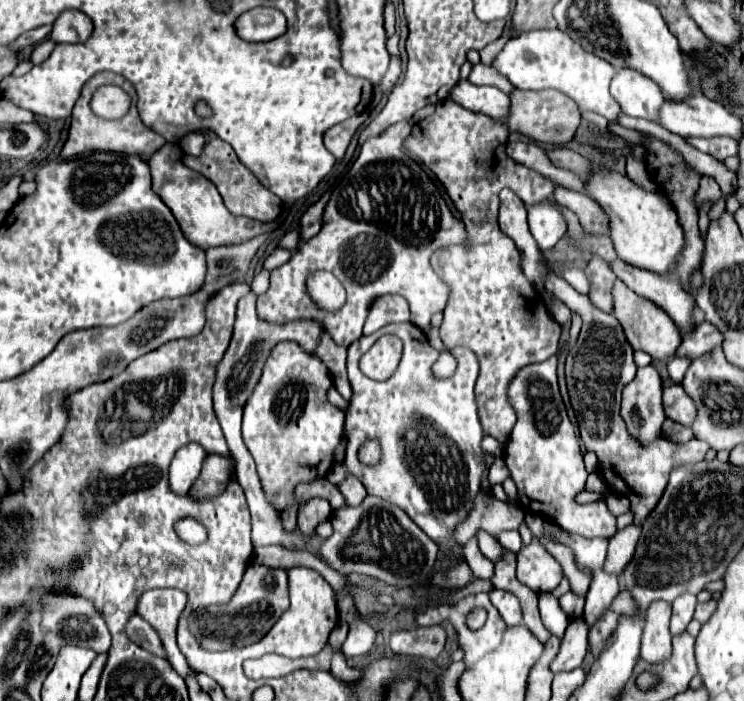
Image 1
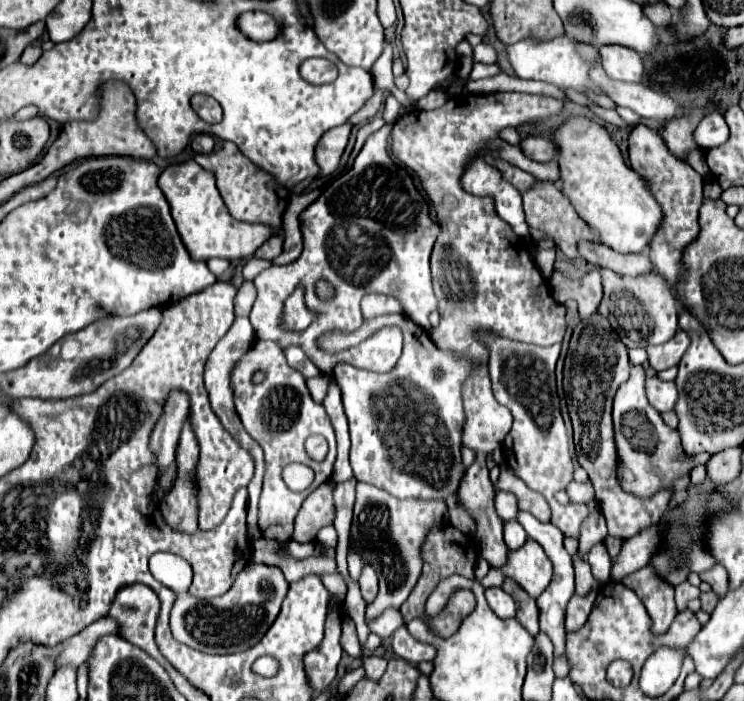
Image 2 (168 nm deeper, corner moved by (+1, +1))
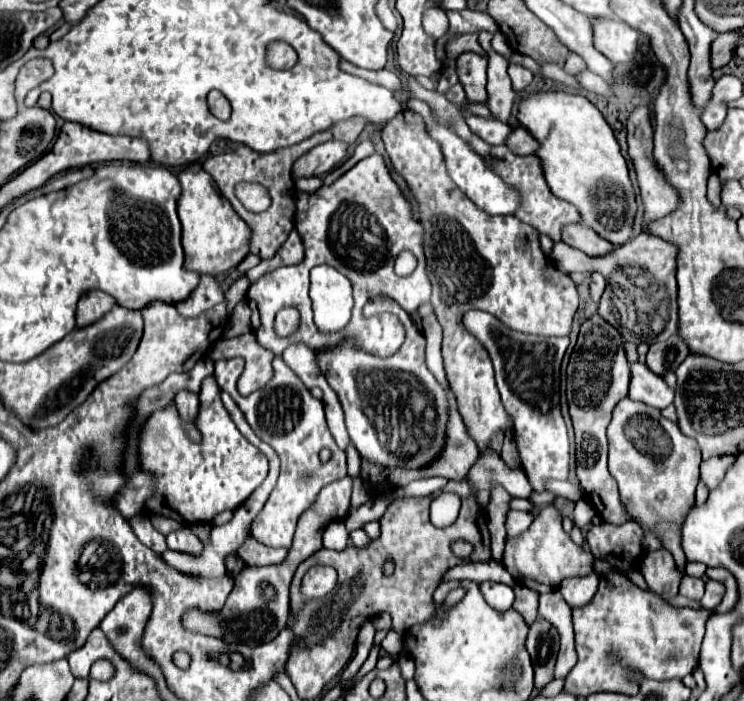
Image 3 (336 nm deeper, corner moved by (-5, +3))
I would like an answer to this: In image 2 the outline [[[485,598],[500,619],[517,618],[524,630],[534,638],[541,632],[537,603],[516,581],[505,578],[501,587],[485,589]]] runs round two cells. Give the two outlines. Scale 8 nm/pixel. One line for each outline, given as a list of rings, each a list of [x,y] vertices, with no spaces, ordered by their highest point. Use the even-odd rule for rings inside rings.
[[[505,578],[501,586],[503,591],[511,595],[517,605],[517,620],[534,638],[541,632],[539,624],[539,610],[536,601],[529,597],[528,593],[519,587],[516,581]]]
[[[501,587],[485,589],[485,598],[488,600],[488,606],[500,619],[517,618],[516,602]]]

